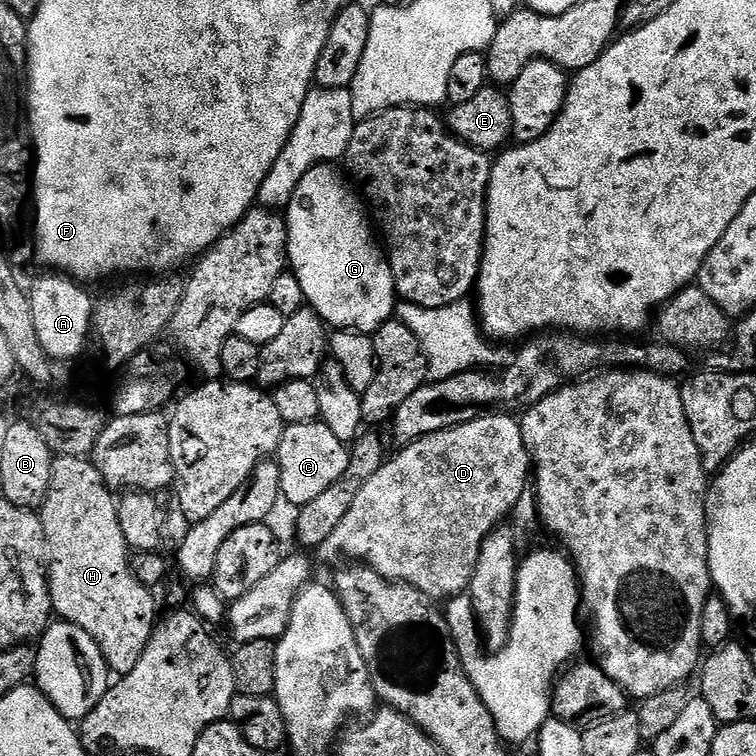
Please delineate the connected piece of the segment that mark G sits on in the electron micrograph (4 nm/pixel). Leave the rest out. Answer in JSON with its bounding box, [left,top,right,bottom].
[286,162,398,334]

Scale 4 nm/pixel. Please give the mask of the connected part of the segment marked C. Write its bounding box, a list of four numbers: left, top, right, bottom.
[274,422,350,506]

